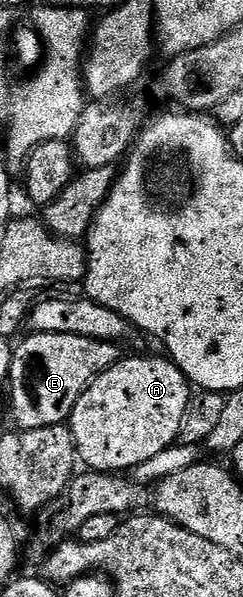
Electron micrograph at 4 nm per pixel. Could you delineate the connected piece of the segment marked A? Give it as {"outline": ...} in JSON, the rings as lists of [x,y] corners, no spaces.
{"outline":[[[123,356],[80,395],[68,428],[87,470],[113,474],[129,471],[179,440],[192,386],[173,361],[162,357]]]}

